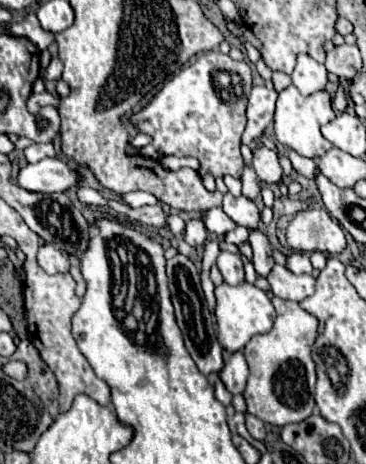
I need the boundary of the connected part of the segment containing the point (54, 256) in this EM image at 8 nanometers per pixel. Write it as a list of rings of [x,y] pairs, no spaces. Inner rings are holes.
[[[44,243],[44,245],[38,249],[36,259],[38,259],[38,265],[40,265],[48,275],[56,275],[56,273],[68,271],[68,267],[70,267],[68,257],[66,257],[60,249],[56,249],[54,245],[50,245],[50,243]]]

